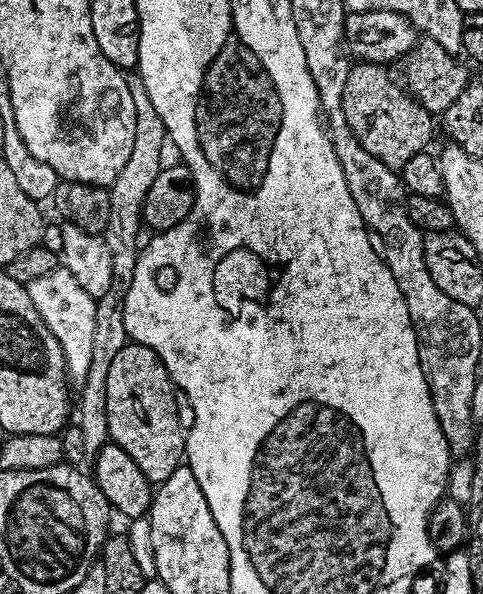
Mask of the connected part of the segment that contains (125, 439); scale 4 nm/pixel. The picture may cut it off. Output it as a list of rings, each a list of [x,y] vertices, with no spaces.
[[[129,342],[118,350],[106,377],[108,434],[111,443],[127,447],[130,458],[153,486],[170,478],[186,456],[186,436],[182,428],[180,432],[180,408],[175,395],[166,366],[150,346]]]

